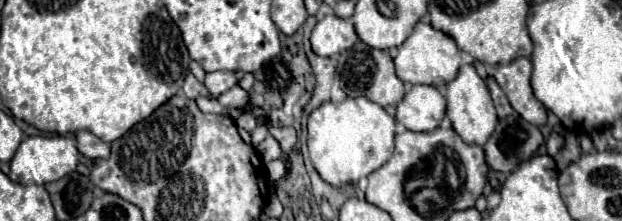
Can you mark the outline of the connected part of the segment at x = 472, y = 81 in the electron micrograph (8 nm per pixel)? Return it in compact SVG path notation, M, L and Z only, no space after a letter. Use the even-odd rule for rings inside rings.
M464 64L458 72L458 76L448 84L448 108L446 108L446 116L452 122L452 128L460 134L460 138L466 144L476 144L476 146L484 146L488 142L488 138L492 136L492 132L496 130L498 124L498 116L490 98L490 92L484 84L484 80L476 74L472 64Z

